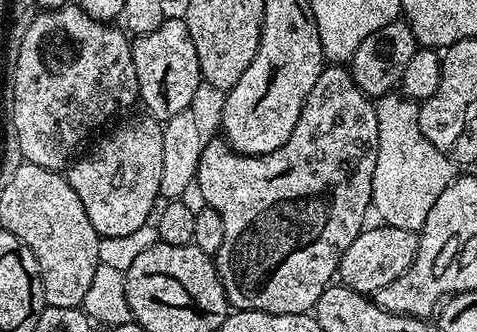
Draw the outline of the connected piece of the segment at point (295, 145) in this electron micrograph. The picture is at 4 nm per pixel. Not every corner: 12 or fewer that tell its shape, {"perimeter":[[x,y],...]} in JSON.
{"perimeter":[[327,66],[279,150],[209,140],[230,305],[309,314],[366,227],[377,105]]}

